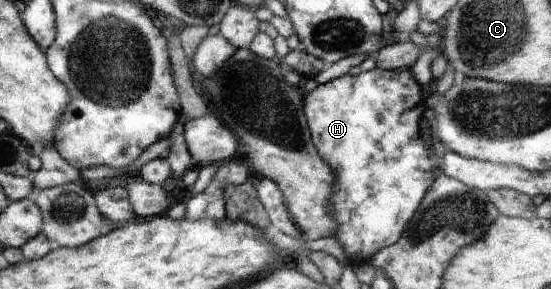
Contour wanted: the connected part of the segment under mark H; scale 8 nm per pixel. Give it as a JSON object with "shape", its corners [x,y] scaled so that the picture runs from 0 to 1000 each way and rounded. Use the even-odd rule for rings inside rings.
{"shape":[[[682,228],[673,242],[655,246],[646,263],[633,256],[613,263],[608,277],[575,294],[557,332],[552,391],[563,460],[568,467],[570,502],[579,505],[577,529],[586,533],[586,547],[593,547],[593,561],[601,561],[601,574],[608,574],[608,602],[615,602],[615,657],[608,657],[608,699],[601,699],[601,740],[604,740],[604,754],[615,754],[615,782],[623,782],[623,796],[615,796],[615,810],[608,806],[606,820],[623,855],[635,920],[659,913],[657,903],[662,910],[688,865],[715,848],[728,824],[746,751],[753,740],[753,727],[760,720],[764,696],[771,685],[775,654],[786,637],[786,623],[793,616],[793,606],[786,602],[786,588],[799,574],[799,547],[779,526],[775,498],[764,484],[764,464],[760,464],[760,415],[764,415],[764,401],[771,388],[771,367],[768,367],[770,332],[764,332],[760,294],[750,270],[748,239],[701,246]]]}

